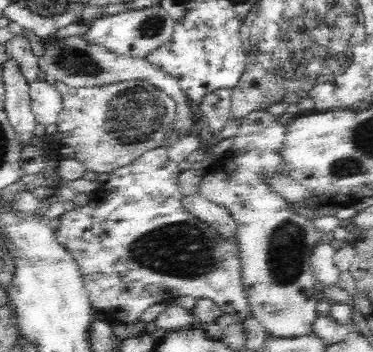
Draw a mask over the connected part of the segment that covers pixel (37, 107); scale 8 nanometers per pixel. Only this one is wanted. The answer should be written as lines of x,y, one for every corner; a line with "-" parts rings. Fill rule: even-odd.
36,80
28,84
28,93
30,93
30,108
38,124
45,127
56,124
62,110
60,91
53,84

